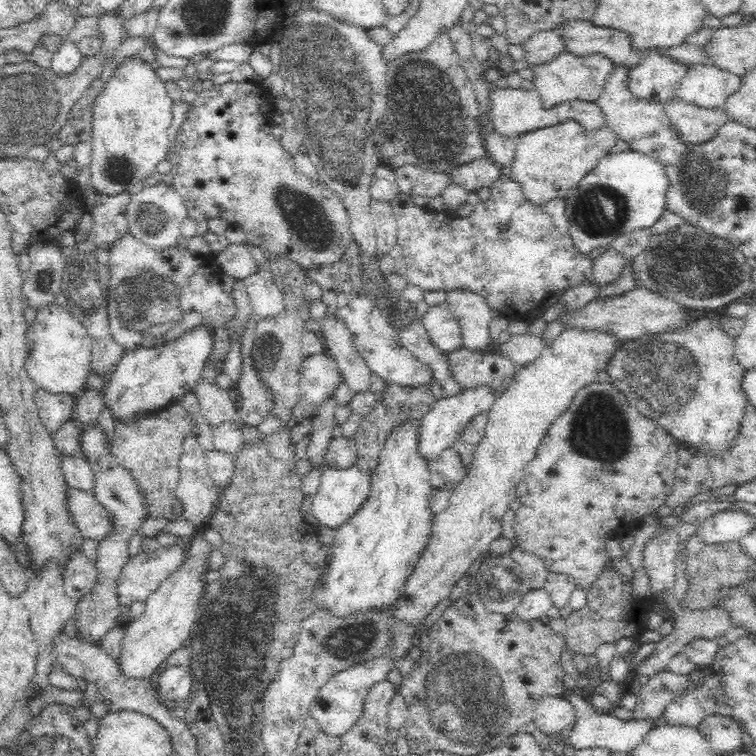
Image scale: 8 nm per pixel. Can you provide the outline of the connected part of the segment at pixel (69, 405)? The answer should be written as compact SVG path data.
M38 388L35 403L44 428L51 434L60 430L65 422L74 420L76 397L72 394L51 393Z

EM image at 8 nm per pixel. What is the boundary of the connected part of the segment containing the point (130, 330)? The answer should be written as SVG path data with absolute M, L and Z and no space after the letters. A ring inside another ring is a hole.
M129 233L124 234L109 249L110 281L106 285L104 300L107 304L110 334L116 344L124 350L133 351L137 348L152 348L158 345L175 343L183 334L196 327L206 327L212 335L212 350L209 354L210 364L220 368L224 373L224 356L231 346L230 333L224 327L224 322L230 320L236 312L237 304L233 296L222 291L220 278L221 267L211 257L193 256L184 249L170 247L155 249L142 244Z

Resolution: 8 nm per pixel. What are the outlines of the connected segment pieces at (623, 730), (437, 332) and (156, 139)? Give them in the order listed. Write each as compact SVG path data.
M576 690L566 692L562 696L563 699L568 700L573 707L576 724L572 728L572 732L568 734L566 742L576 748L576 750L585 748L601 748L610 751L610 754L616 753L630 753L632 748L636 748L648 730L654 728L655 725L663 723L662 719L656 723L650 722L635 722L634 720L623 721L618 717L610 714L599 714L589 704L588 699L584 697L582 693Z
M445 302L430 307L420 317L430 337L430 342L441 351L452 352L463 347L458 319L452 314Z
M134 57L118 65L114 76L108 80L104 90L94 101L94 124L90 140L92 155L88 169L91 172L91 185L99 197L109 198L124 191L138 190L152 173L157 172L158 164L168 159L171 143L168 130L173 121L173 104L165 90L165 83L157 76L150 63Z

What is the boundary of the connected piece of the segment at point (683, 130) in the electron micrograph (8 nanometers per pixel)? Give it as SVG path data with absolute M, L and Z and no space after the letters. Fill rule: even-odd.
M676 96L664 102L663 110L679 137L696 146L712 140L720 128L730 121L724 108L700 108Z

